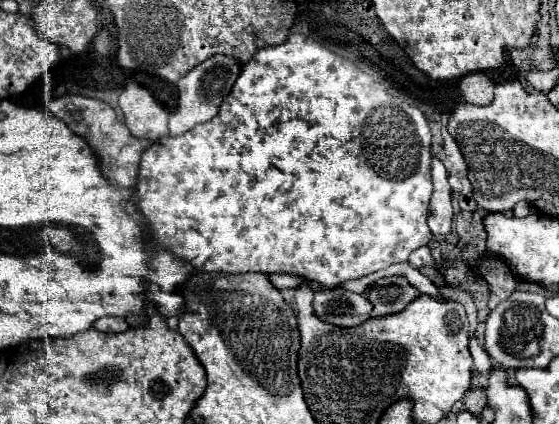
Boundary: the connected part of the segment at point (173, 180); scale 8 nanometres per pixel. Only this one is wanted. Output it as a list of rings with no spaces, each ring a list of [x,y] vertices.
[[[290,34],[286,42],[258,50],[252,60],[244,64],[232,92],[224,98],[220,112],[210,122],[194,126],[182,136],[166,136],[154,142],[142,154],[136,184],[138,206],[150,220],[158,242],[166,244],[178,258],[186,260],[196,270],[230,274],[282,272],[304,276],[328,288],[346,280],[368,276],[392,264],[406,262],[416,248],[426,246],[432,238],[432,232],[426,224],[430,194],[430,128],[424,114],[416,106],[392,96],[380,82],[376,82],[350,60],[326,50],[316,40],[302,34]]]

